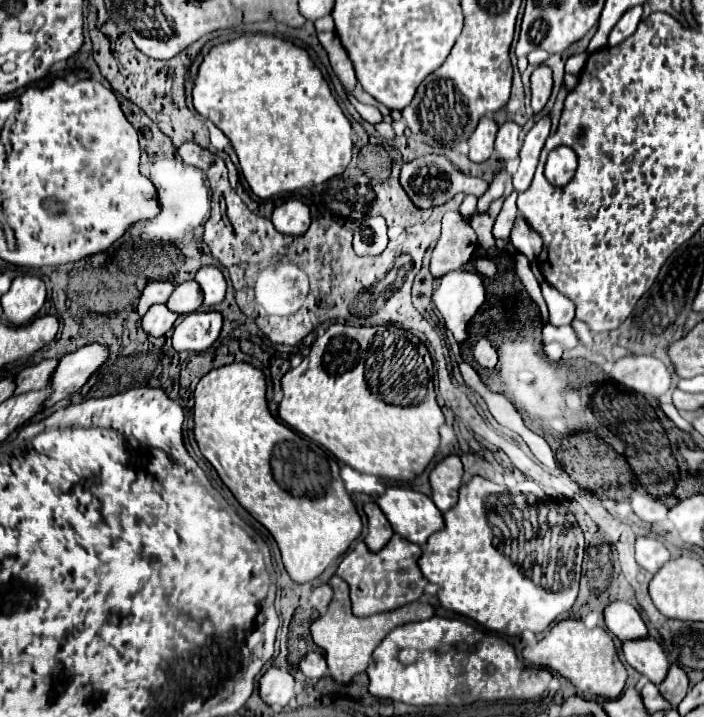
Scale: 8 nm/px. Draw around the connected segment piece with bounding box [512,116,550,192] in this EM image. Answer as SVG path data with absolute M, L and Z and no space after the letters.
M542 118L534 124L534 128L526 134L524 144L520 148L520 166L518 172L512 176L514 180L514 188L518 192L524 192L524 188L530 186L534 170L538 166L538 158L540 158L540 150L544 148L544 142L550 134L550 118Z

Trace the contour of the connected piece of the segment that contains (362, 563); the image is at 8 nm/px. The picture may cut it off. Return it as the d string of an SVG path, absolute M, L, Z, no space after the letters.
M392 536L392 540L380 550L370 552L362 540L358 540L350 552L342 558L336 574L344 578L350 586L350 598L352 598L352 612L356 616L372 616L380 612L390 612L394 608L400 608L404 604L410 604L418 600L424 594L424 588L428 580L422 576L418 568L418 558L422 550L418 544L412 544L404 540L402 536Z

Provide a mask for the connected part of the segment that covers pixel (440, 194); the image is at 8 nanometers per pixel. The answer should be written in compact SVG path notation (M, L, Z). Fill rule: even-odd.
M426 154L426 156L420 156L420 158L412 160L412 162L406 162L402 166L402 172L400 172L400 184L406 190L406 194L410 196L410 200L418 208L440 206L440 200L442 202L444 200L450 200L456 194L474 194L476 198L480 198L488 190L488 184L482 178L472 178L472 176L462 174L460 170L456 170L446 160L446 156L438 156L438 154ZM414 186L416 186L416 190L414 190Z

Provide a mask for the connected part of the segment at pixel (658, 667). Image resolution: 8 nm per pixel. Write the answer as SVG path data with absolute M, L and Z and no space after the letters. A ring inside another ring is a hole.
M636 638L636 640L626 640L624 646L624 658L626 662L636 668L640 674L644 674L650 682L660 684L668 672L668 658L654 638Z

